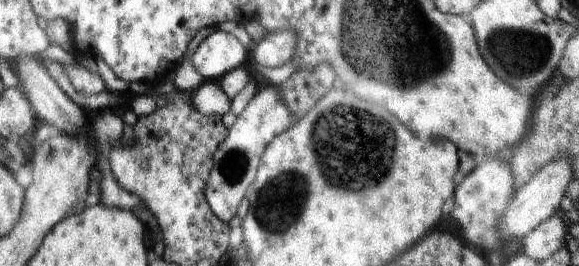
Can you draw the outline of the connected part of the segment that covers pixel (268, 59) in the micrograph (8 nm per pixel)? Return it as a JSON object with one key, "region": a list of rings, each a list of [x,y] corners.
{"region":[[[273,31],[255,47],[253,59],[263,67],[281,67],[293,59],[297,41],[295,31]]]}

